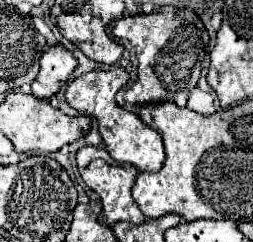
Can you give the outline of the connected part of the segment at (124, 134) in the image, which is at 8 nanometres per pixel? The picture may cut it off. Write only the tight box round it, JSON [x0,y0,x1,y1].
[65,68,165,172]

